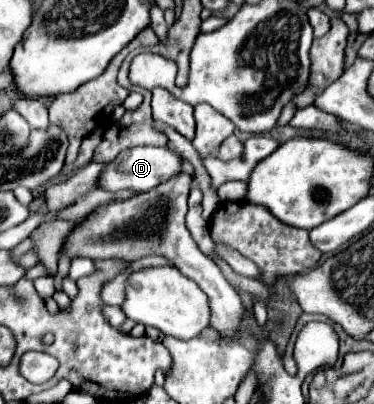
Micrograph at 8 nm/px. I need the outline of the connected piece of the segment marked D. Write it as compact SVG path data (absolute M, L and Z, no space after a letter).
M144 146L144 148L130 148L126 152L120 152L116 160L106 164L102 176L100 176L100 188L118 192L118 190L138 190L148 192L156 188L162 182L168 182L170 178L178 176L182 172L182 154L172 150L170 146Z

